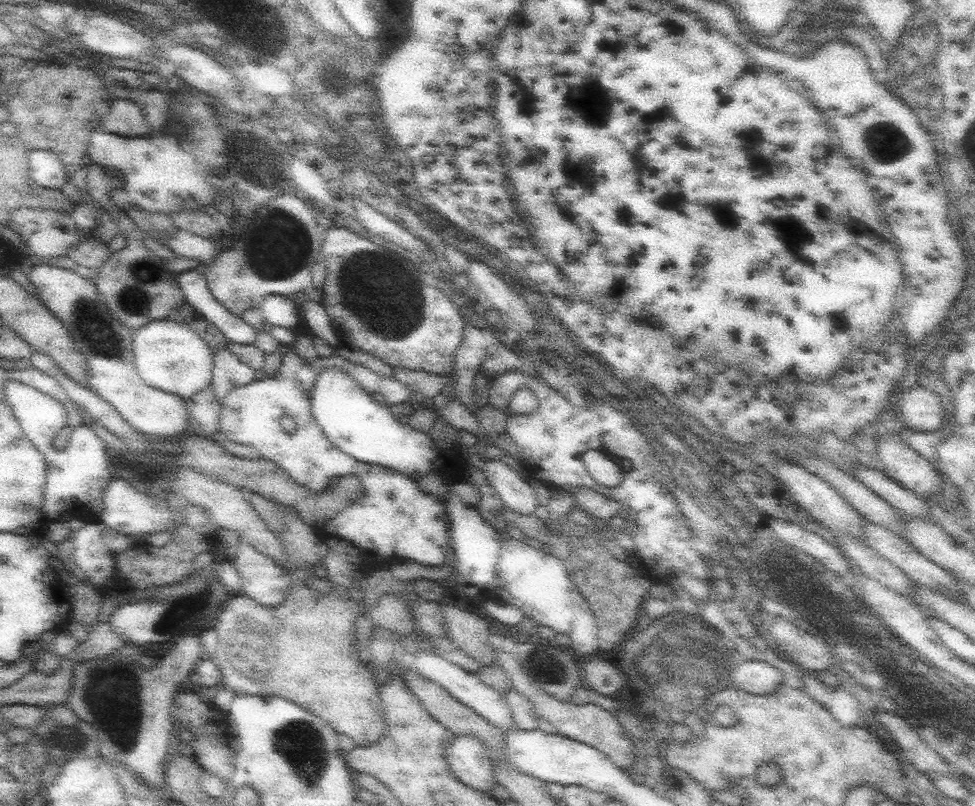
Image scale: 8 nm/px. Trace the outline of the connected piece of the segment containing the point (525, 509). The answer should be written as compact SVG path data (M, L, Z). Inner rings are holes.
M479 458L481 470L485 472L489 486L495 490L499 496L501 504L505 506L507 514L509 512L519 512L519 514L539 514L539 502L537 494L533 488L505 462L501 460L481 460Z

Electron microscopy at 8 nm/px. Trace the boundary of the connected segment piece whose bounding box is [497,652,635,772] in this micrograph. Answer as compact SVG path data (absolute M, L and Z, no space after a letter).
M499 652L499 664L503 666L503 670L509 674L511 682L513 682L513 688L525 696L531 704L533 704L533 712L537 714L537 718L545 718L551 726L557 728L559 736L565 736L565 738L571 738L571 740L577 740L577 742L583 742L583 744L589 744L593 748L597 748L599 752L607 754L613 764L617 764L617 768L625 768L631 772L631 766L635 762L635 746L631 742L631 738L625 734L621 722L617 720L617 716L609 714L607 710L603 710L601 706L595 706L595 704L573 704L571 700L569 702L561 702L557 698L553 698L549 692L545 692L541 688L541 684L533 682L533 678L529 676L529 672L525 672L525 668L521 666L521 662L515 658L515 654L505 654L505 652Z

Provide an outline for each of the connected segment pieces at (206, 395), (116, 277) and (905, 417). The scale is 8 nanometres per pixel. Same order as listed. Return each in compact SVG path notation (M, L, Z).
M213 386L203 388L193 398L185 400L187 410L191 412L191 418L199 424L201 436L215 440L213 436L219 432L219 418L221 418L221 404L215 400Z
M99 164L87 166L87 180L85 180L87 194L103 210L109 212L109 216L119 226L119 236L125 236L125 246L119 252L113 252L109 256L109 260L99 268L99 274L95 276L93 282L97 286L99 298L103 300L107 310L111 310L133 332L139 332L141 328L145 328L145 324L151 324L153 320L165 318L169 312L179 310L185 304L185 300L183 300L181 288L177 284L177 276L167 268L167 262L163 258L157 258L153 252L149 252L143 246L145 232L139 230L139 226L133 222L133 218L129 218L125 212L121 212L113 204L111 192L115 188L119 188L119 182L121 180L117 176L109 176L109 172L105 172L103 166L99 166Z
M917 386L897 396L897 402L899 402L897 408L901 408L899 416L905 424L905 430L935 432L943 428L945 410L943 410L939 394Z

